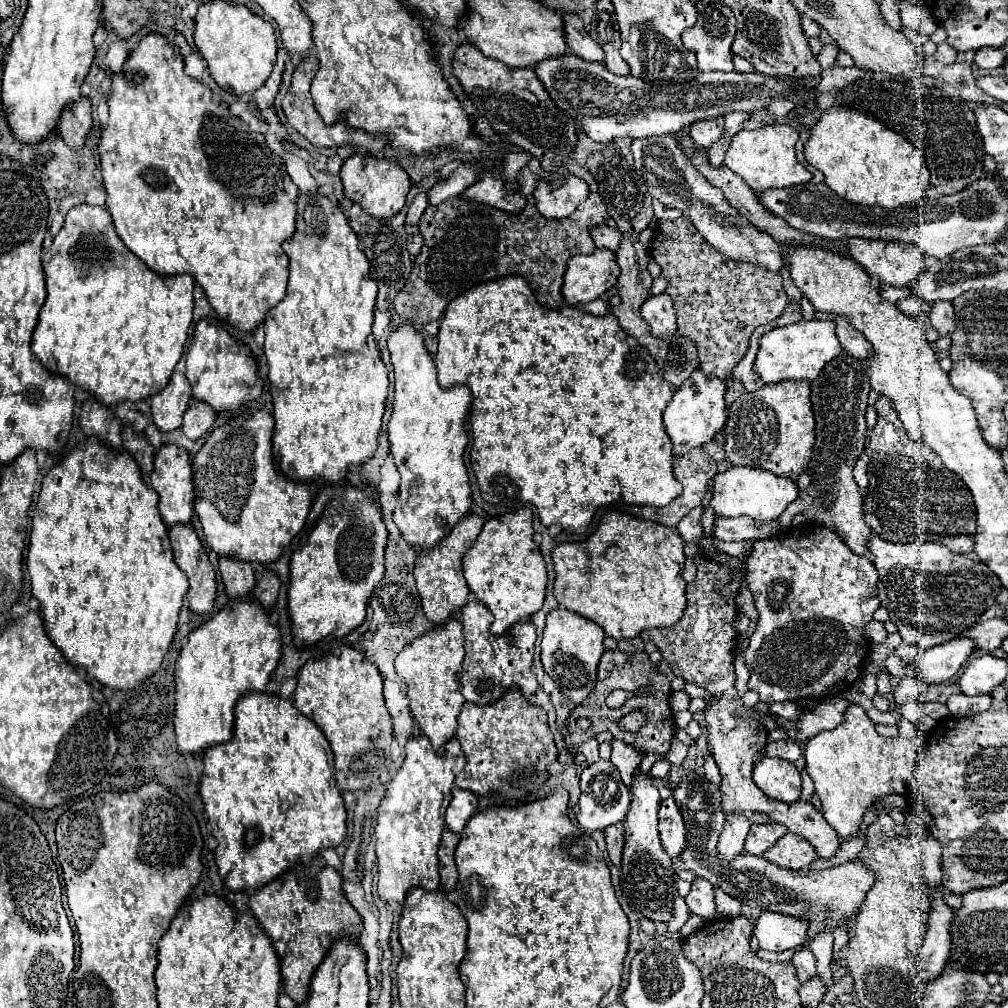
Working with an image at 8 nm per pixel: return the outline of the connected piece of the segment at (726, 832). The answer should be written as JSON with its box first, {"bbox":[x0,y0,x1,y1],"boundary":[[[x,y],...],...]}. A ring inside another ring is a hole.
{"bbox":[717,814,751,862],"boundary":[[[727,814],[725,820],[727,822],[723,828],[723,834],[719,836],[717,850],[719,850],[719,856],[729,862],[743,852],[743,844],[745,844],[747,832],[751,828],[751,822],[739,814]]]}

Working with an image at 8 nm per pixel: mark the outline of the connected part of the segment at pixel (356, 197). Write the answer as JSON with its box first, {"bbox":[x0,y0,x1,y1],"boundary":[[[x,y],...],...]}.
{"bbox":[339,150,411,218],"boundary":[[[357,150],[355,154],[351,154],[345,160],[339,176],[341,176],[343,188],[345,188],[345,196],[349,200],[361,204],[361,208],[375,218],[389,218],[389,216],[397,214],[403,208],[405,196],[411,188],[411,180],[407,176],[407,172],[395,160],[389,160],[383,156],[373,156],[363,150]]]}

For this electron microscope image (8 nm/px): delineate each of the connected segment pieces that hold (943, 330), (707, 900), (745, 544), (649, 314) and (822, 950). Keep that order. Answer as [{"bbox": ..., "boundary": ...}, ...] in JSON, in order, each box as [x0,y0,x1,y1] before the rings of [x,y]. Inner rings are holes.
[{"bbox":[931,302,955,336],"boundary":[[[935,302],[931,310],[931,324],[939,336],[951,336],[955,332],[955,314],[951,302]]]},{"bbox":[685,878,715,920],"boundary":[[[697,878],[691,884],[691,892],[685,896],[685,902],[687,902],[691,914],[697,914],[697,916],[701,916],[705,920],[715,916],[713,886],[707,880],[703,880],[703,878]]]},{"bbox":[713,538,755,556],"boundary":[[[715,538],[713,544],[721,552],[725,552],[731,556],[737,556],[741,554],[741,551],[752,549],[754,541],[755,540],[744,540],[741,542],[727,543]]]},{"bbox":[641,292,677,336],"boundary":[[[661,292],[657,296],[651,296],[651,300],[643,302],[641,316],[651,326],[651,332],[655,336],[669,336],[677,330],[675,310],[673,310],[669,294],[665,294],[665,292]]]},{"bbox":[809,930,833,988],"boundary":[[[827,930],[819,932],[819,934],[811,940],[809,948],[811,948],[811,952],[815,954],[815,960],[817,960],[817,972],[819,972],[821,978],[827,982],[827,988],[831,988],[831,986],[833,986],[833,980],[831,980],[831,978],[833,978],[833,972],[831,972],[831,968],[829,968],[829,962],[831,962],[831,958],[833,958],[833,934],[827,932]]]}]

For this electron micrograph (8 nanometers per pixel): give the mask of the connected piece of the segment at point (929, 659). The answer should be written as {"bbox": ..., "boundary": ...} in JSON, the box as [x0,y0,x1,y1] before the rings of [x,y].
{"bbox":[915,638,975,686],"boundary":[[[953,638],[943,646],[933,646],[915,658],[915,678],[929,686],[947,682],[959,674],[963,662],[971,656],[973,650],[975,646],[969,638]]]}

